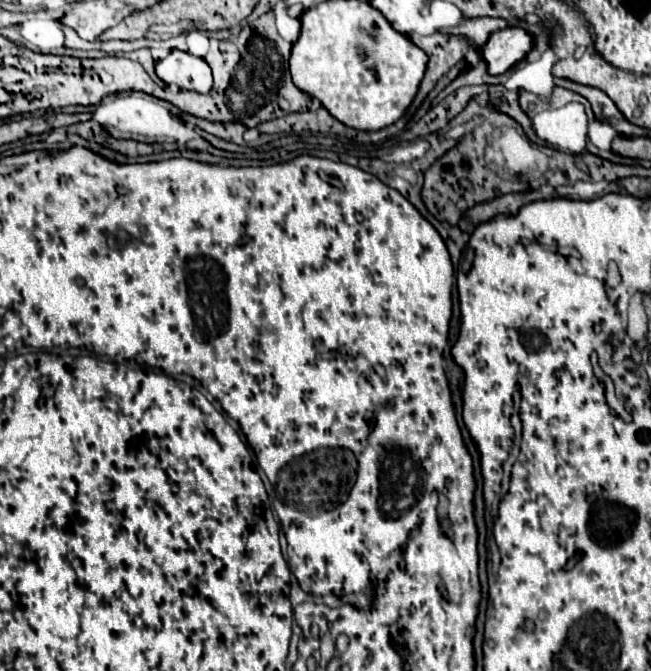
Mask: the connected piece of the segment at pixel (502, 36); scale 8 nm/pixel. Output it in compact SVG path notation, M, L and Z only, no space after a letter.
M504 28L490 36L482 46L482 56L488 62L490 74L504 74L518 62L522 62L534 48L534 36L524 28Z

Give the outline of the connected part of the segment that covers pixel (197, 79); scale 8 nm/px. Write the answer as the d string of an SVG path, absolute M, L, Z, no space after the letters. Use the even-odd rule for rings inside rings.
M172 50L164 60L156 62L156 74L166 84L176 84L182 90L200 92L200 94L206 94L206 92L212 90L212 72L210 72L210 66L202 58L194 58L192 54L182 52L182 50Z

